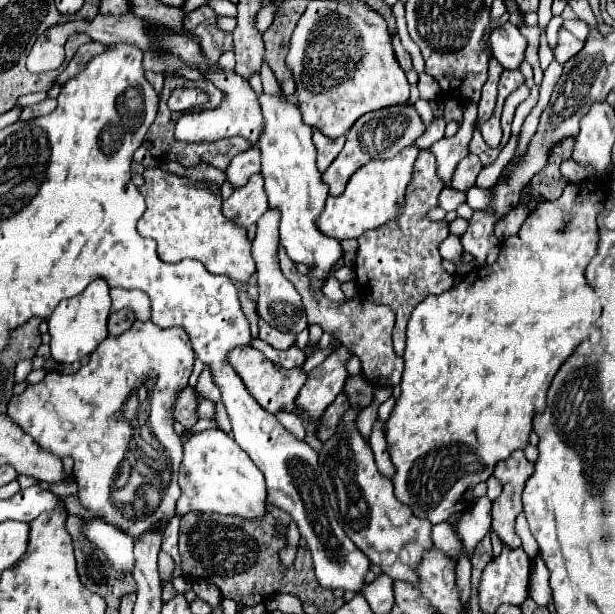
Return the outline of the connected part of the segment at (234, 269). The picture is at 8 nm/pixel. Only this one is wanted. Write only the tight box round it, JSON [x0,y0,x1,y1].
[138,168,256,282]

